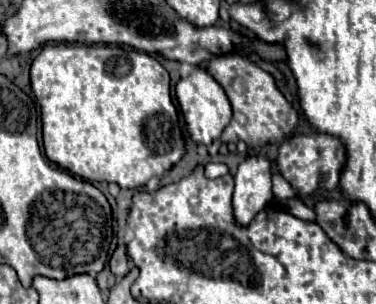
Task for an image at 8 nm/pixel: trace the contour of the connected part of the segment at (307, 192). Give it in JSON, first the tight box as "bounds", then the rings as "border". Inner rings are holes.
{"bounds":[278,133,346,199],"border":[[[310,133],[310,135],[290,135],[286,137],[278,147],[278,171],[280,175],[290,183],[298,199],[306,199],[314,195],[320,187],[324,191],[332,191],[338,187],[340,169],[346,161],[346,151],[340,143],[340,139],[324,135],[324,133]]]}

